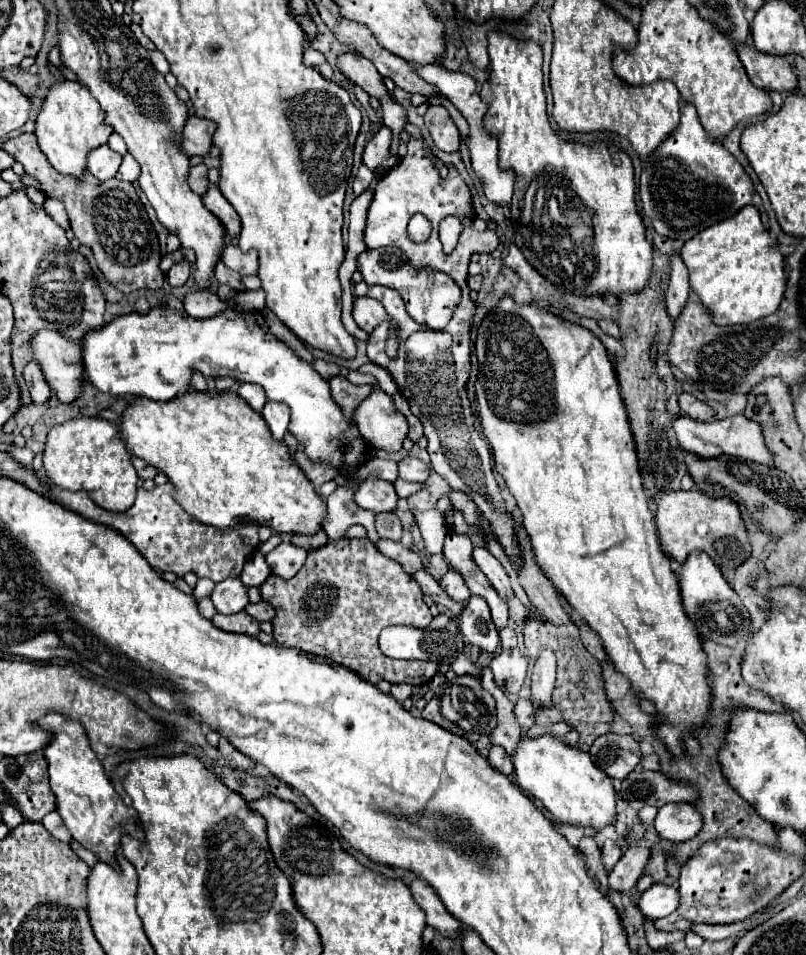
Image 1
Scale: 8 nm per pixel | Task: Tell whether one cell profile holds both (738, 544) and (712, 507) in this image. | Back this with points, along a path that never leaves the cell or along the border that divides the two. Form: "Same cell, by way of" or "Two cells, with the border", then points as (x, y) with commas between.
Same cell, by way of (742, 540)

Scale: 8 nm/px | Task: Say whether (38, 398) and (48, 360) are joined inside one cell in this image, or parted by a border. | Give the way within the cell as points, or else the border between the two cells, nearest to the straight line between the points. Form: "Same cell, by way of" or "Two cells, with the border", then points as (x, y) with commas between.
Two cells, with the border (34, 360), (37, 361), (38, 365), (41, 367), (42, 373), (45, 375), (46, 381), (49, 383), (49, 386), (51, 387), (53, 394)

